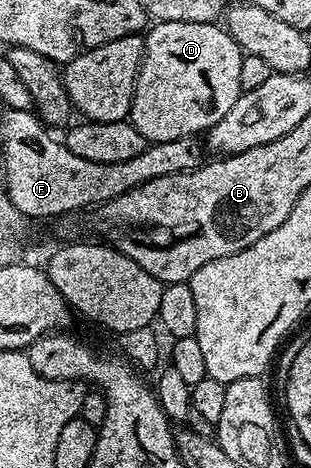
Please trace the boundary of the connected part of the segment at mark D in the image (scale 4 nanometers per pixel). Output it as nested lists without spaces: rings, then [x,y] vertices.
[[[155,21],[144,34],[142,63],[134,85],[129,122],[150,144],[180,140],[210,131],[220,120],[224,120],[224,116],[228,116],[228,108],[232,108],[232,104],[236,104],[242,95],[240,64],[243,57],[244,51],[221,25],[212,22]]]

